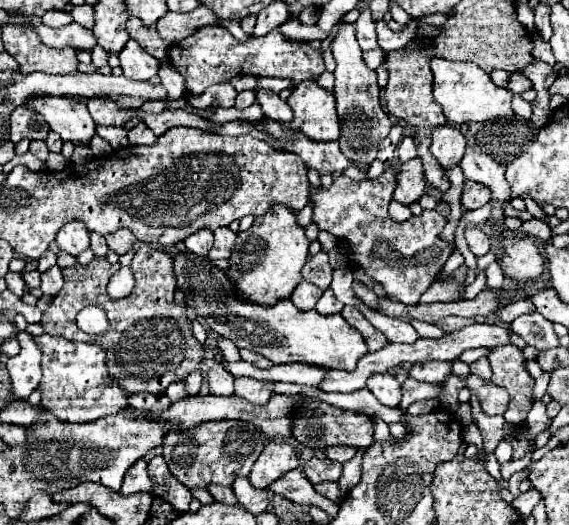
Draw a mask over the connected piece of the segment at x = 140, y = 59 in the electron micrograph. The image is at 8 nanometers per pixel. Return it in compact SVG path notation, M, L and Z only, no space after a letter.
M128 41L126 47L118 55L120 67L124 69L124 77L134 81L148 81L158 73L160 61L148 55L136 41Z

